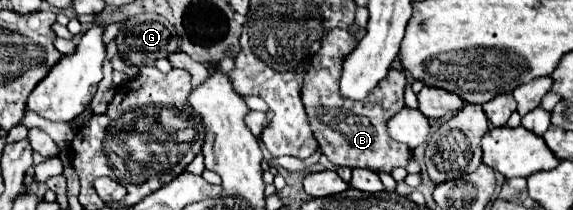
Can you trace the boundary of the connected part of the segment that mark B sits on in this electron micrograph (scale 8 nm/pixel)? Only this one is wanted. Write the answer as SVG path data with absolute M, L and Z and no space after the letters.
M331 30L323 42L321 50L311 60L311 68L305 76L303 84L303 104L313 128L313 134L323 150L323 154L335 166L349 166L349 168L369 168L373 172L391 172L397 166L407 166L413 158L413 152L405 146L395 142L387 134L385 122L397 114L405 102L405 74L401 70L389 70L387 78L381 80L379 86L371 90L365 102L353 102L339 96L339 76L341 76L341 62L343 58L355 48L353 34L345 30Z

